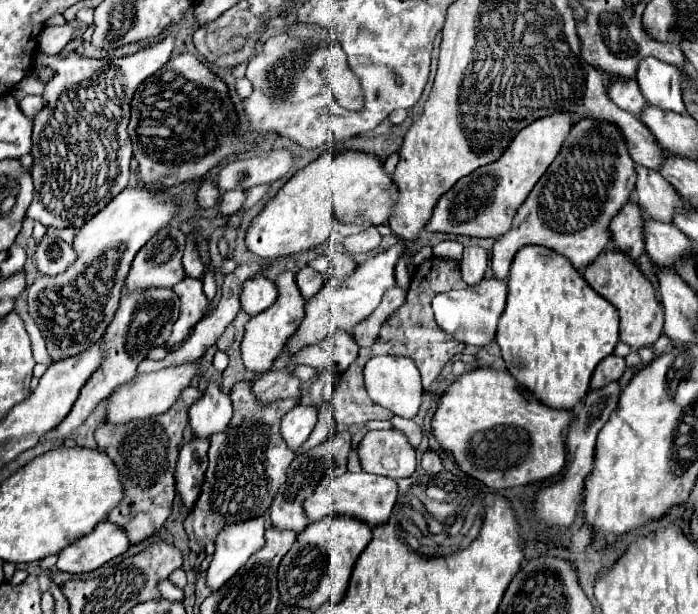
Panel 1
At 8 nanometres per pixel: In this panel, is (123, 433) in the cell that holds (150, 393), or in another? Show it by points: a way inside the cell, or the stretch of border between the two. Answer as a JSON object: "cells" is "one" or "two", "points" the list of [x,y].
{"cells":"two","points":[[105,421],[118,425],[130,422],[130,420],[146,419],[164,414],[176,403],[181,393],[188,386],[191,386]]}

